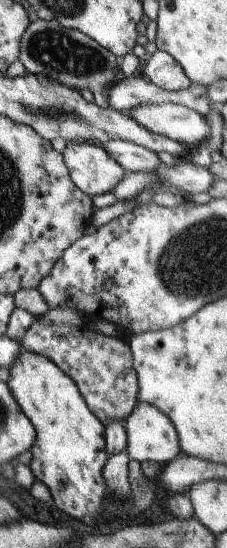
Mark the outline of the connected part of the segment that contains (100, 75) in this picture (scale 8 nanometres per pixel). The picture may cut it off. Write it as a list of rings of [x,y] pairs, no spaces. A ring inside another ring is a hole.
[[[54,19],[28,23],[20,39],[18,58],[30,74],[43,74],[47,79],[77,91],[86,88],[100,108],[111,108],[110,87],[123,76],[119,67],[122,57],[103,49],[79,30],[64,28]]]

